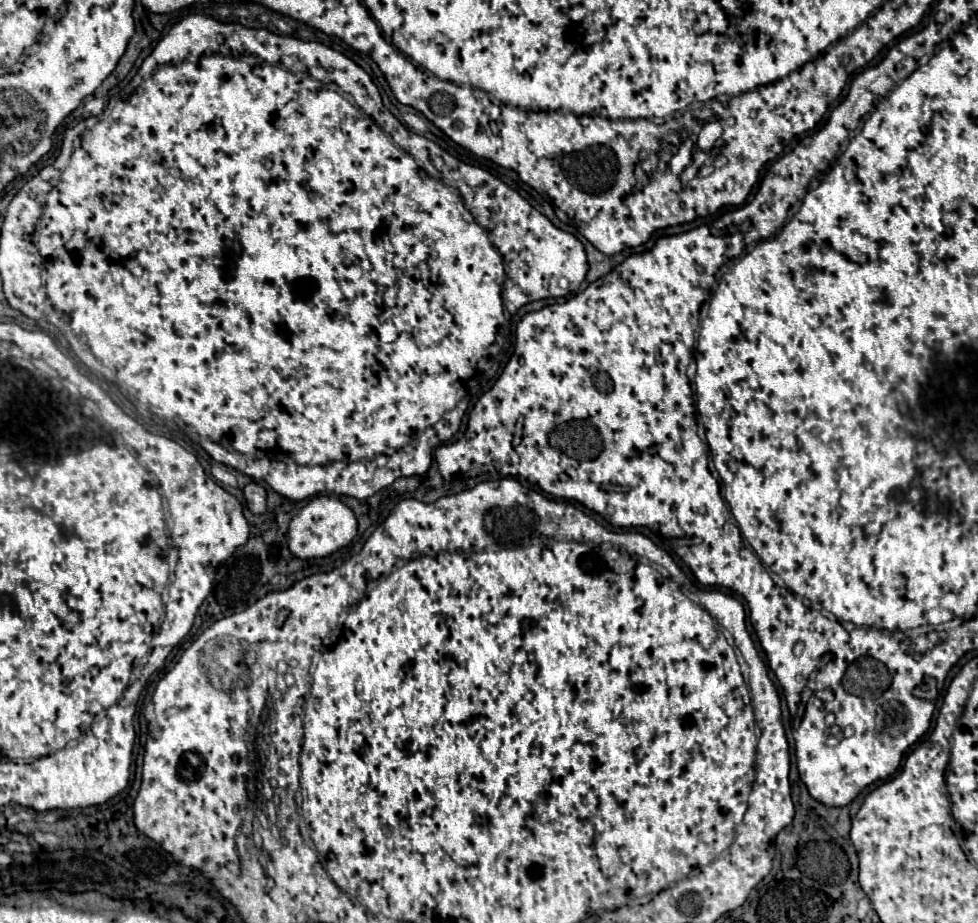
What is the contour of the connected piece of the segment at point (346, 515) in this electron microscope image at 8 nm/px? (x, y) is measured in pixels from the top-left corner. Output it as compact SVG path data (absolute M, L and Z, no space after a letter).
M318 495L290 521L288 547L292 555L298 559L318 559L318 557L332 555L340 547L346 547L354 539L356 531L358 531L358 523L350 507L346 507L336 497Z

